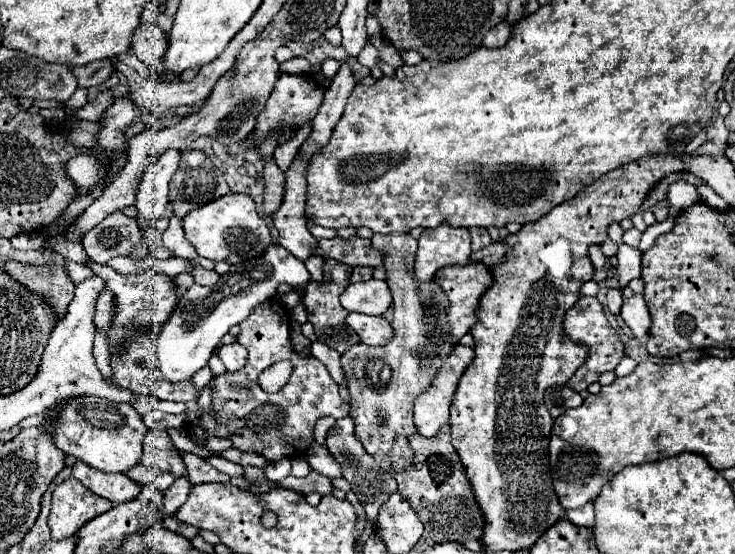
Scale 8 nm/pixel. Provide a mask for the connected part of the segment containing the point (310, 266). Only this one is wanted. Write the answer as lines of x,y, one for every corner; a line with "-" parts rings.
311,255
309,259
305,259
305,267
307,267
307,271
311,273
311,281
317,281
317,279
319,279
319,275
323,275
323,271
321,271
323,261
325,261
325,259
315,257
315,255

